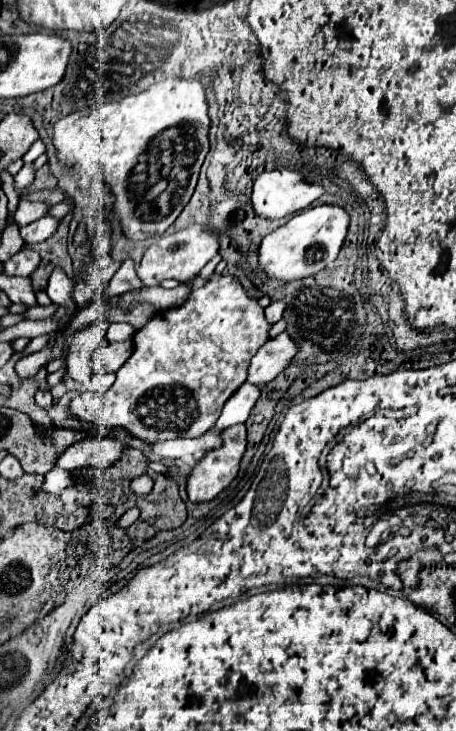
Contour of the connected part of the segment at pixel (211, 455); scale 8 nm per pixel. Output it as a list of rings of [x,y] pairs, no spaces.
[[[232,425],[222,433],[222,447],[206,451],[186,477],[190,501],[214,499],[238,473],[240,459],[246,449],[246,427]]]

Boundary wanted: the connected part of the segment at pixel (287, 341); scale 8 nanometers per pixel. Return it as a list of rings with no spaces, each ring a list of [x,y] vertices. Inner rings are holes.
[[[280,333],[278,337],[266,341],[260,351],[250,359],[248,367],[248,383],[264,385],[272,381],[280,371],[284,371],[296,353],[296,343],[288,337],[288,333]]]

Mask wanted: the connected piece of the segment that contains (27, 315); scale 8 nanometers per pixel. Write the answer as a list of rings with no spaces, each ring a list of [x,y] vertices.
[[[51,303],[46,307],[37,305],[26,310],[23,317],[25,320],[43,320],[51,317],[57,310],[57,307],[59,307],[59,305],[56,305],[55,303]]]

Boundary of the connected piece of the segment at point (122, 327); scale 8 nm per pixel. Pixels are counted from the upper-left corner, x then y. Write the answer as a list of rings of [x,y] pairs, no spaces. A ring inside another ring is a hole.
[[[112,323],[108,329],[108,341],[128,341],[134,333],[136,329],[130,323]]]

